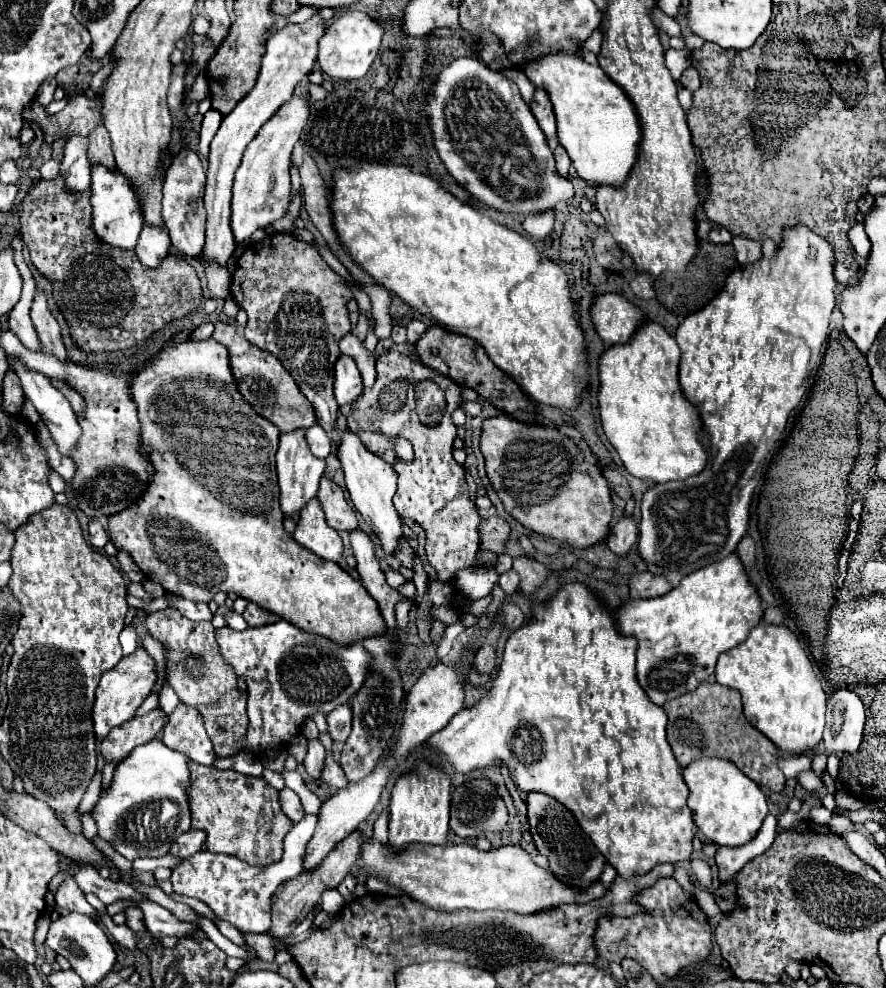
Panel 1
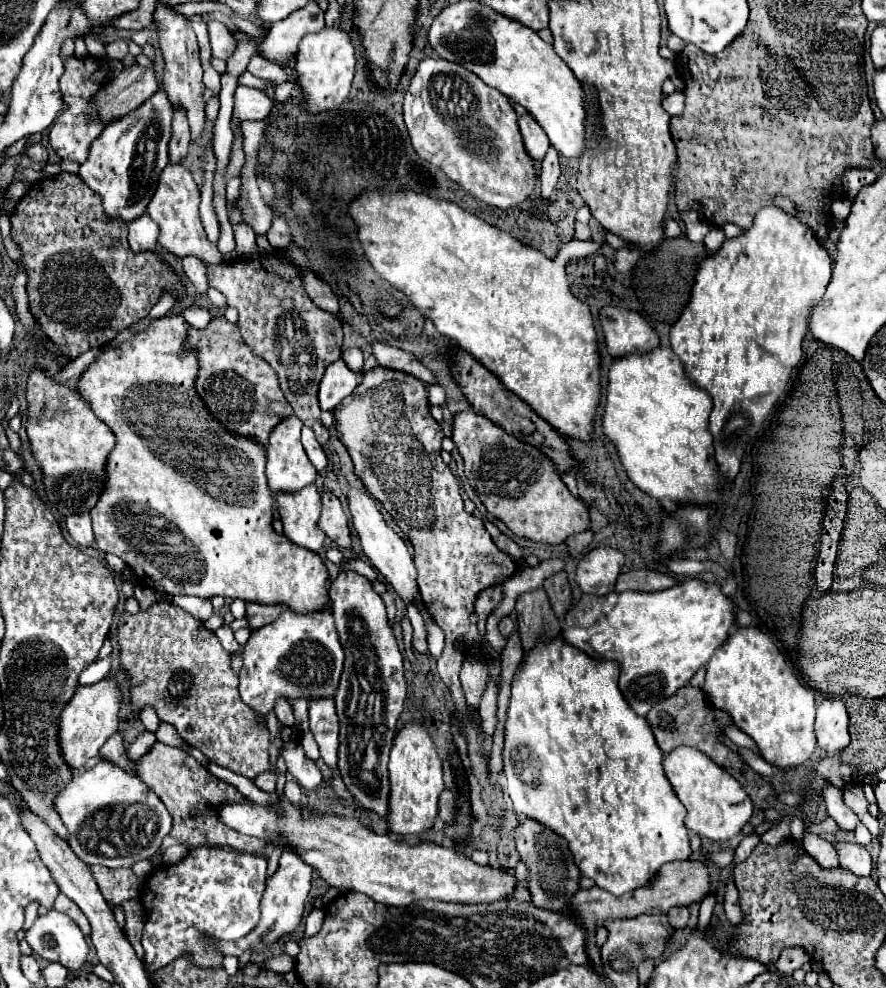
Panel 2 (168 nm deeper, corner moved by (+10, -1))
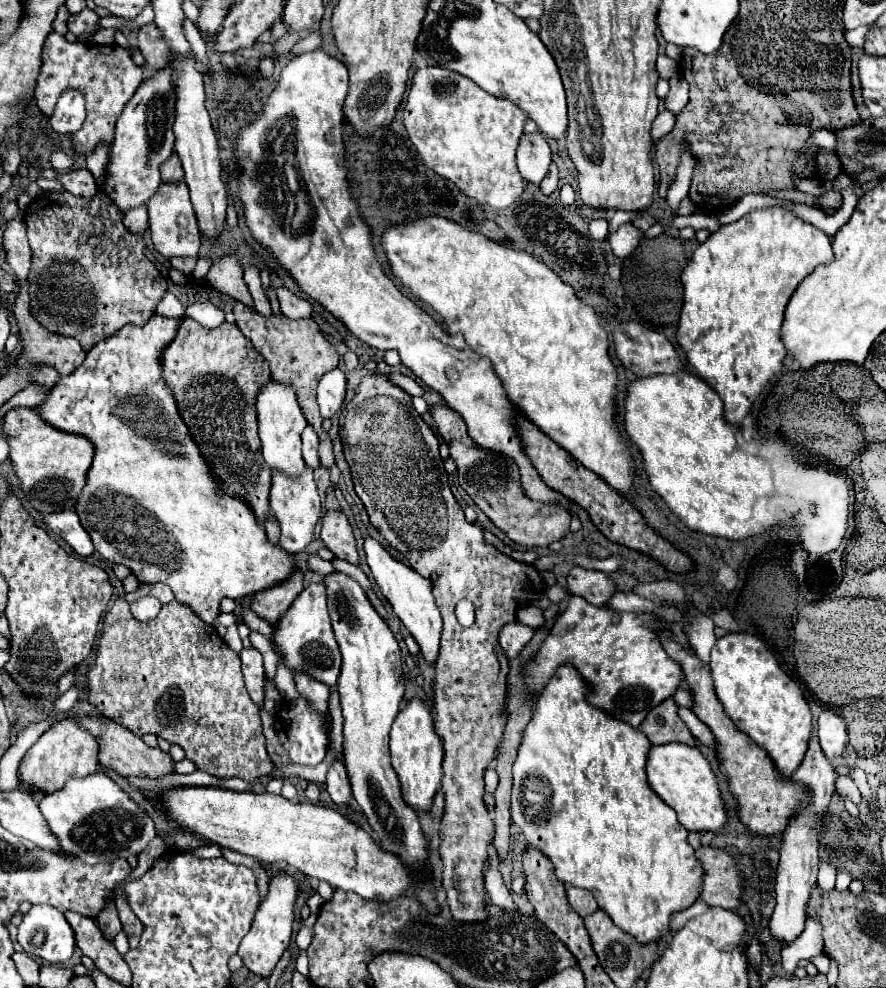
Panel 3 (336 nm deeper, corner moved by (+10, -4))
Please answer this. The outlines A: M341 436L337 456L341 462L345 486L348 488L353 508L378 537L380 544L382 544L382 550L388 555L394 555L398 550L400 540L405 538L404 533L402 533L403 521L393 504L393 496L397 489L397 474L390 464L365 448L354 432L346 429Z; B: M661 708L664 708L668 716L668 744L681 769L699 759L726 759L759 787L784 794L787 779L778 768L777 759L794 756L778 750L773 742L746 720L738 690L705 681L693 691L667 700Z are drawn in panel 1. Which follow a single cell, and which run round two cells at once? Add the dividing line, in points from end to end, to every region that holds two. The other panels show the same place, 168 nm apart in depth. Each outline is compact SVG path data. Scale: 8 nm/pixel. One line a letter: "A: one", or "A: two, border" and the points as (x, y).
A: one
B: one

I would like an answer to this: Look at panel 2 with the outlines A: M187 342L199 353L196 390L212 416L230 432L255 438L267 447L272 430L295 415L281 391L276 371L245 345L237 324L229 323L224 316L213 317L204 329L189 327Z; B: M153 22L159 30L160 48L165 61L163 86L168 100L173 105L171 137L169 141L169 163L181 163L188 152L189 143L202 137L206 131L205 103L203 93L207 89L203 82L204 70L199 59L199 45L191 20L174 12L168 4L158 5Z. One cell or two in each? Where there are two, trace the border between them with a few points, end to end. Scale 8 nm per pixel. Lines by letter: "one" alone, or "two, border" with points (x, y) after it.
A: one
B: two, border (173, 106), (180, 105), (184, 109), (192, 140)

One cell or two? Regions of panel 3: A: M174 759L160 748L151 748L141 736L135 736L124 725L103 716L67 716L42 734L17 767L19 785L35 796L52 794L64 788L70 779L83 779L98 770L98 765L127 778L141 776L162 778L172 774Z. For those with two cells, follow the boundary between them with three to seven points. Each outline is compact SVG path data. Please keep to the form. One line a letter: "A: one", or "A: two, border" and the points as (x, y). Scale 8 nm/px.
A: two, border (73, 716), (73, 720), (95, 739), (98, 749), (98, 764)

